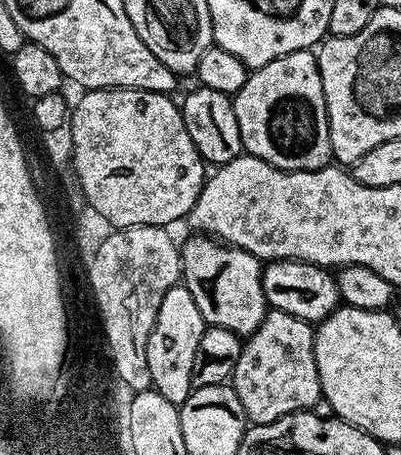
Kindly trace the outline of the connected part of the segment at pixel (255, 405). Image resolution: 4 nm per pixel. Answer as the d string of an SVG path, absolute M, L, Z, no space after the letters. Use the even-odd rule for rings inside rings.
M271 309L257 327L257 331L243 341L241 359L237 359L237 367L233 378L235 394L241 399L248 422L256 425L273 423L290 413L311 411L321 401L321 379L317 375L317 359L315 358L315 329L312 322L302 321L280 309Z

